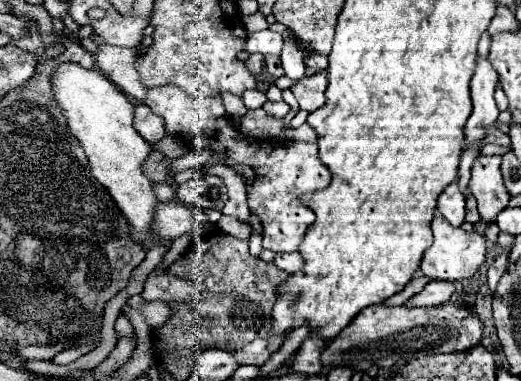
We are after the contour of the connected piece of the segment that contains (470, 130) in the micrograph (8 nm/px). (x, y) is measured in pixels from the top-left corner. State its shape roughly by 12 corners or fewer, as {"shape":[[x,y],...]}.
{"shape":[[477,56],[471,78],[473,112],[465,140],[481,140],[495,122],[499,76],[487,56]]}

